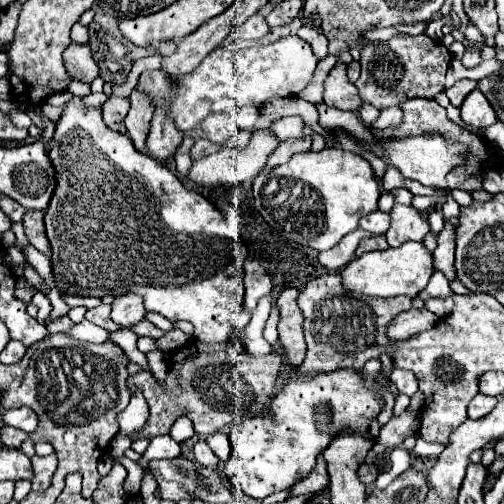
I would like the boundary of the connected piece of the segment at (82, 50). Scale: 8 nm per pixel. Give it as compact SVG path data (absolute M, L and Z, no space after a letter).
M71 43L65 53L65 69L71 79L81 81L81 83L91 83L93 79L99 77L99 67L91 55L89 45L75 45Z

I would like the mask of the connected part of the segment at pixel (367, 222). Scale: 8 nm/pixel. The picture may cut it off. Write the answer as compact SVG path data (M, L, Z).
M375 211L369 213L361 219L361 229L373 233L373 235L385 235L385 231L389 229L389 215L383 211Z

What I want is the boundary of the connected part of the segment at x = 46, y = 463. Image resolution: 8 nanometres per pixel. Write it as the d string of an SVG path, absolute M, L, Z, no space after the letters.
M47 455L47 457L31 457L33 463L33 479L31 479L31 489L33 491L45 491L49 487L51 475L57 469L57 455Z

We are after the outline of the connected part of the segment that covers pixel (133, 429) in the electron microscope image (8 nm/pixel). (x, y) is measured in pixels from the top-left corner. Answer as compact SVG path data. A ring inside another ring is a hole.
M135 395L131 399L131 403L119 413L117 421L119 421L119 431L123 435L129 435L129 433L137 433L143 429L145 421L149 417L149 407L147 407L147 401L143 395Z

